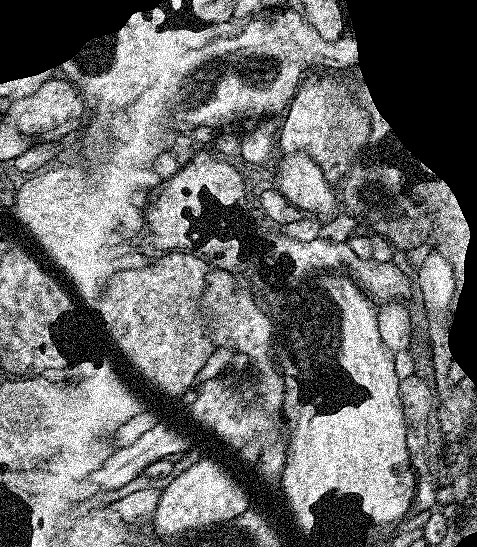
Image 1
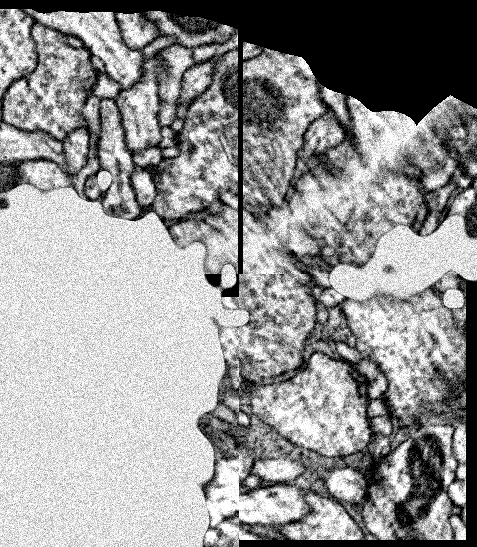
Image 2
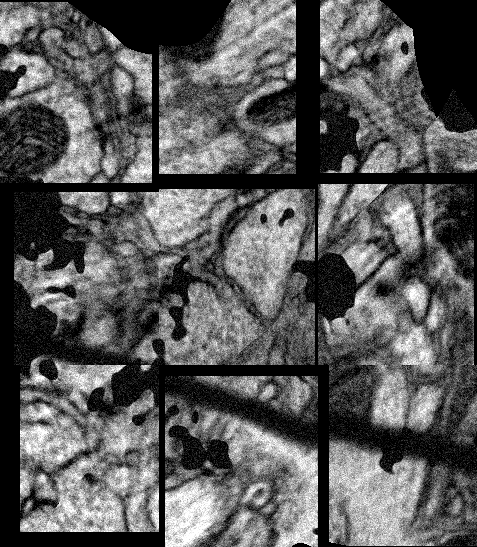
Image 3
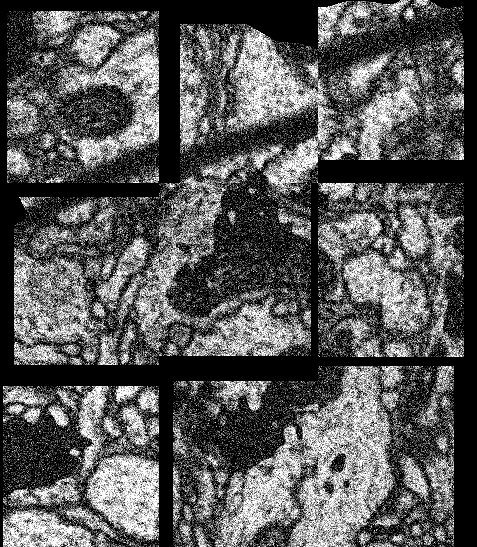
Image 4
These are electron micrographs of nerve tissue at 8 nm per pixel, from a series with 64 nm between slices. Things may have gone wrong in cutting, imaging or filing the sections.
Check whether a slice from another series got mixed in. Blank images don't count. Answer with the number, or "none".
none

